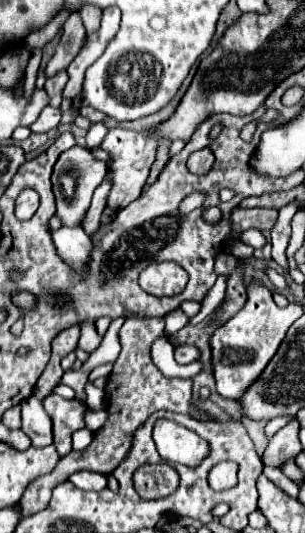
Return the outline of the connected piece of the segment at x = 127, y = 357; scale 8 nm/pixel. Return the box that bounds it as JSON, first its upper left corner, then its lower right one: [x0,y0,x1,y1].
[20,319,216,515]

